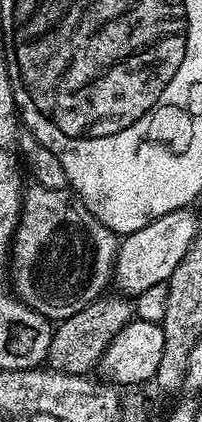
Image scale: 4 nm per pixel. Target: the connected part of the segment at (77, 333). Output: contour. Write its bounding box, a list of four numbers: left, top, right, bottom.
[48,295,134,375]

